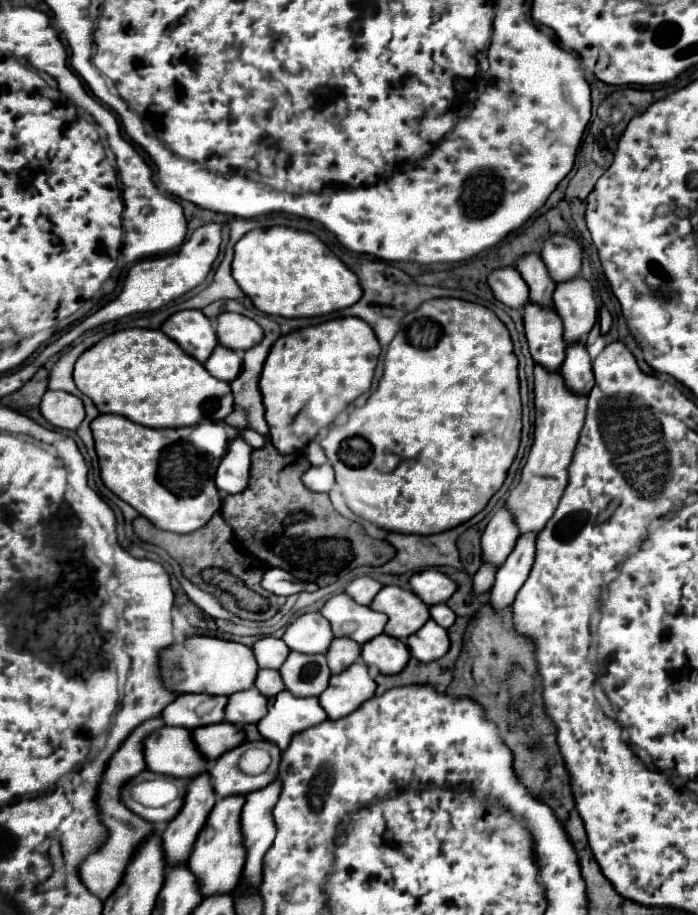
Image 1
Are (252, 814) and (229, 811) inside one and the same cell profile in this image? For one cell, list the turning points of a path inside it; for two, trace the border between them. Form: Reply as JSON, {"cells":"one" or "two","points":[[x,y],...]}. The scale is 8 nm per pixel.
{"cells":"two","points":[[241,884],[247,854],[241,827],[241,815],[246,803],[246,797]]}

